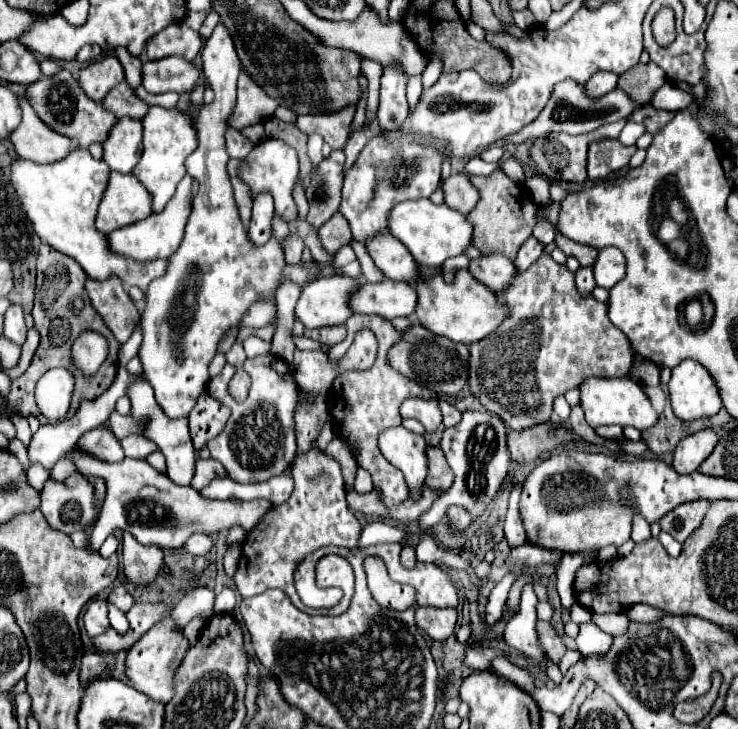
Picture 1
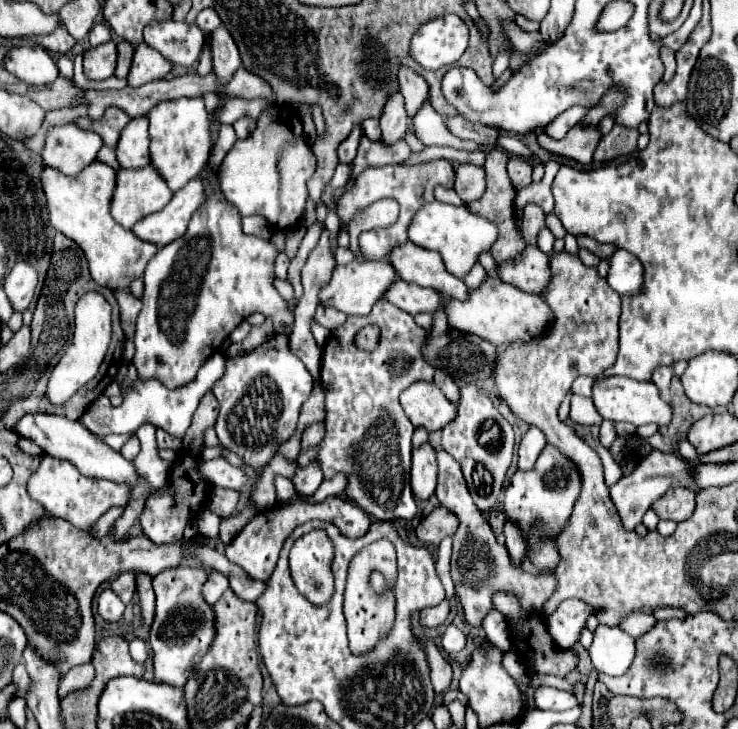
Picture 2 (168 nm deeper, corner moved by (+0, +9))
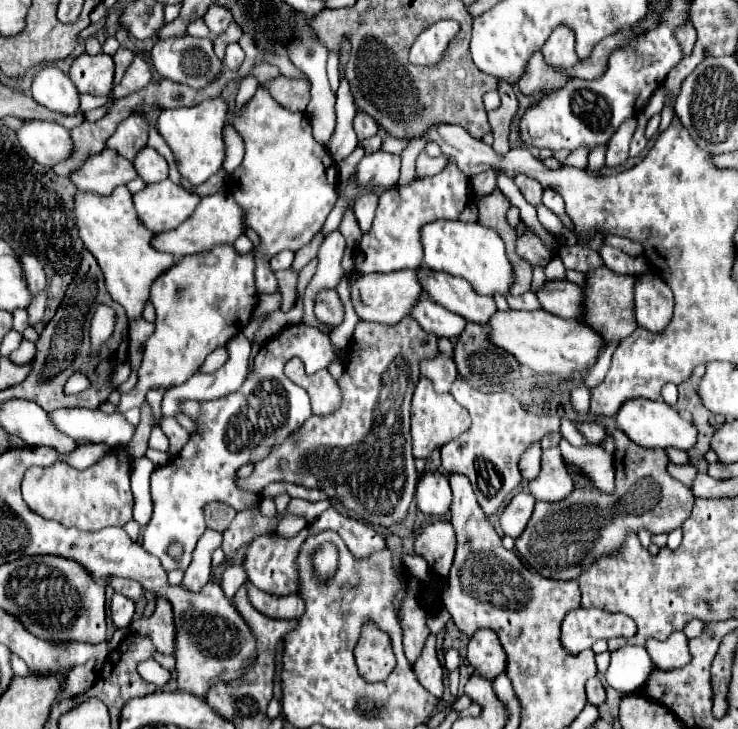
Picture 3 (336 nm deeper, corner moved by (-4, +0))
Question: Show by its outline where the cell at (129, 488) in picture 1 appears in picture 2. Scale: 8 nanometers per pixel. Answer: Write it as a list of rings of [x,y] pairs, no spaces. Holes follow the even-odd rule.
[[[36,412],[36,414],[24,414],[18,420],[16,430],[24,438],[38,442],[38,446],[42,446],[46,454],[72,462],[84,476],[96,476],[96,478],[104,478],[112,482],[126,482],[128,486],[134,486],[134,478],[138,478],[134,474],[134,462],[126,460],[120,452],[106,446],[98,436],[90,434],[90,430],[86,430],[80,424],[80,420],[68,420],[64,416]]]

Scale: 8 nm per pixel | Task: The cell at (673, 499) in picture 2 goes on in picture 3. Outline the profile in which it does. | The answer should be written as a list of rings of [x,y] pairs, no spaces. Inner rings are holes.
[[[614,431],[616,491],[606,495],[594,489],[574,489],[560,503],[536,503],[524,533],[516,539],[516,551],[528,567],[556,581],[576,579],[592,561],[622,545],[626,531],[646,527],[650,533],[670,533],[688,519],[694,497],[686,485],[668,475],[668,457],[662,449],[642,449],[622,431]]]

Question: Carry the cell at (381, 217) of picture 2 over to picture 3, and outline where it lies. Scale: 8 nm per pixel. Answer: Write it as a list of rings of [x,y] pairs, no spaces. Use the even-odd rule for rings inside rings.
[[[362,195],[354,205],[354,215],[362,233],[370,231],[374,221],[374,211],[378,205],[378,195]]]

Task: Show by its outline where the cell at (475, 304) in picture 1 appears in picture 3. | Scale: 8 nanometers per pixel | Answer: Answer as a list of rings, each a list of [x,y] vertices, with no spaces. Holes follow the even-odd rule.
[[[544,309],[496,311],[490,317],[488,327],[488,339],[496,347],[514,355],[518,363],[530,367],[540,375],[556,375],[560,379],[566,379],[572,371],[588,371],[598,361],[602,349],[602,337],[594,329],[590,329],[584,323],[578,323],[576,319],[562,319],[550,315]]]

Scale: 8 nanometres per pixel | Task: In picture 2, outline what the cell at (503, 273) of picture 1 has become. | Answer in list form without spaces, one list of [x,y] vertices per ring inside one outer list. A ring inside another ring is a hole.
[[[526,246],[522,258],[516,262],[504,262],[498,266],[500,278],[524,292],[530,294],[544,294],[550,280],[550,254],[538,250],[538,246]]]

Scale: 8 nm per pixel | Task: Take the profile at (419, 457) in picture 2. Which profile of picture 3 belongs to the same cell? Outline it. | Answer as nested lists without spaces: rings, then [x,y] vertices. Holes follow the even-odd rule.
[[[426,471],[418,479],[416,487],[416,503],[422,513],[442,515],[450,509],[450,485],[448,479],[440,471]]]

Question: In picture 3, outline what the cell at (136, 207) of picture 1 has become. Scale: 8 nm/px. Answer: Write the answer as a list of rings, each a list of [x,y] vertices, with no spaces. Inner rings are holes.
[[[166,179],[146,185],[142,191],[132,195],[132,201],[142,225],[158,233],[176,229],[186,217],[192,215],[200,197]]]

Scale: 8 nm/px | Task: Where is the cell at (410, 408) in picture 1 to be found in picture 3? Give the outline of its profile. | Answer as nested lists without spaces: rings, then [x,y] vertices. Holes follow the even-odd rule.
[[[422,377],[411,402],[411,437],[414,443],[414,457],[428,457],[436,447],[442,447],[450,439],[458,437],[470,427],[468,411],[454,401],[452,395],[438,395],[432,389],[430,379]]]

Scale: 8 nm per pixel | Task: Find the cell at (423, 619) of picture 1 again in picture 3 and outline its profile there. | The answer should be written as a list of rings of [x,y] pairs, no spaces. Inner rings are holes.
[[[406,593],[406,599],[402,601],[400,623],[404,629],[406,659],[414,665],[422,653],[426,637],[430,635],[430,629],[426,627],[426,611],[422,611],[422,607],[416,603],[414,595],[410,595],[410,593]]]

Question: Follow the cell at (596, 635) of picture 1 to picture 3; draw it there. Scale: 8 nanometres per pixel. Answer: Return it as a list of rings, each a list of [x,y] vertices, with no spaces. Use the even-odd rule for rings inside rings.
[[[626,645],[610,653],[610,665],[604,673],[610,687],[624,693],[636,693],[654,669],[650,655],[640,645]]]

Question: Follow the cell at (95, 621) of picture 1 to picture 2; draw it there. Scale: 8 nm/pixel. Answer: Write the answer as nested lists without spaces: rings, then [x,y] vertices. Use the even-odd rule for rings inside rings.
[[[104,590],[98,596],[98,614],[106,622],[118,622],[122,618],[122,614],[124,614],[124,604],[112,590]]]

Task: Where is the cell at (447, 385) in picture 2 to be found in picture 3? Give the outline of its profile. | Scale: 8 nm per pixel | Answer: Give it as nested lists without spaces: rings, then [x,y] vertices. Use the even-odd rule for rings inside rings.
[[[442,355],[436,357],[436,359],[424,361],[422,363],[422,375],[432,379],[434,391],[438,391],[438,393],[450,393],[450,387],[452,387],[452,383],[458,377],[454,361],[452,359],[446,359]]]

